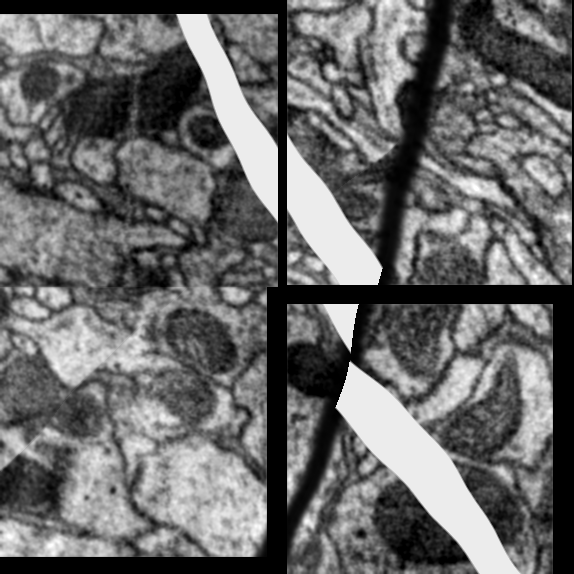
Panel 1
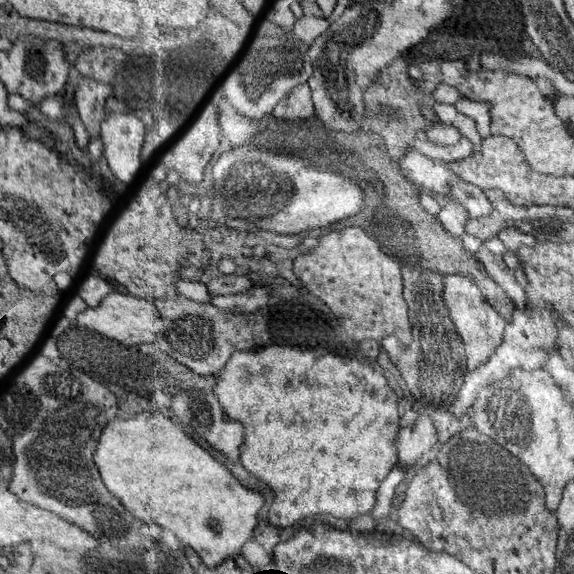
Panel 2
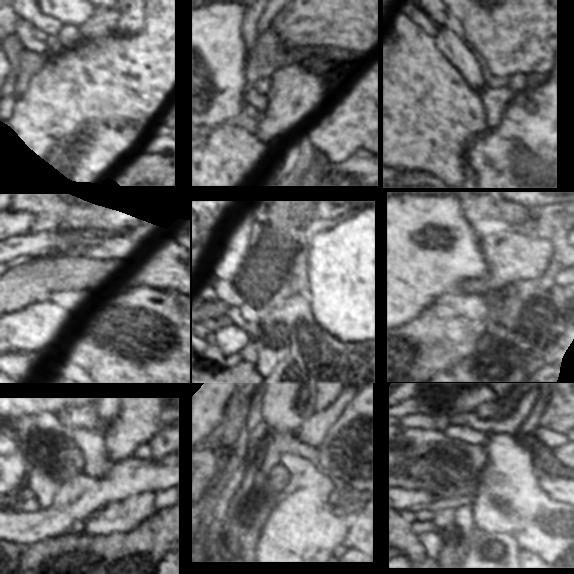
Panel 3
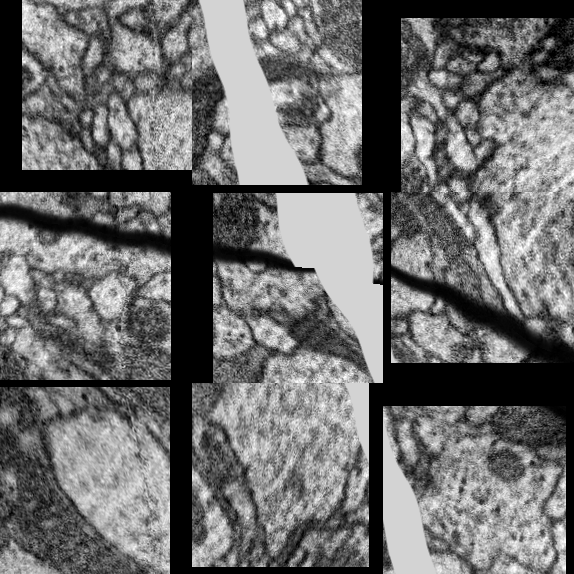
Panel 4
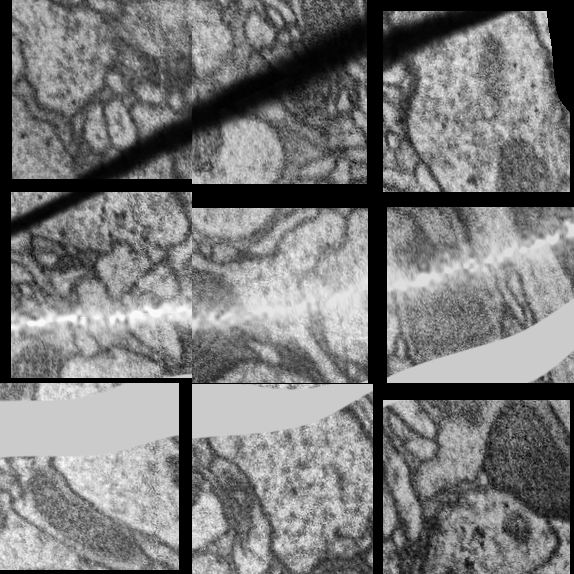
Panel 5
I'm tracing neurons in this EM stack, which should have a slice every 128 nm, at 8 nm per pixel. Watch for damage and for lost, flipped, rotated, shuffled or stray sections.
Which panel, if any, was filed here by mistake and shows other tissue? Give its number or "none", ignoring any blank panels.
none

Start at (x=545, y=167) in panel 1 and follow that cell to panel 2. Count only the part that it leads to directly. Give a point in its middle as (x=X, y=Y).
(x=520, y=113)

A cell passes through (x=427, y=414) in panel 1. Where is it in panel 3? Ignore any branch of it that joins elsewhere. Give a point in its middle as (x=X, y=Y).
(x=453, y=47)

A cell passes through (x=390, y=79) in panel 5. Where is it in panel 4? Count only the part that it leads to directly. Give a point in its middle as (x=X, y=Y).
(x=484, y=150)

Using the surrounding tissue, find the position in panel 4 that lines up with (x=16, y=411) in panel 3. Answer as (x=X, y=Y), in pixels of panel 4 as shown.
(x=514, y=161)

